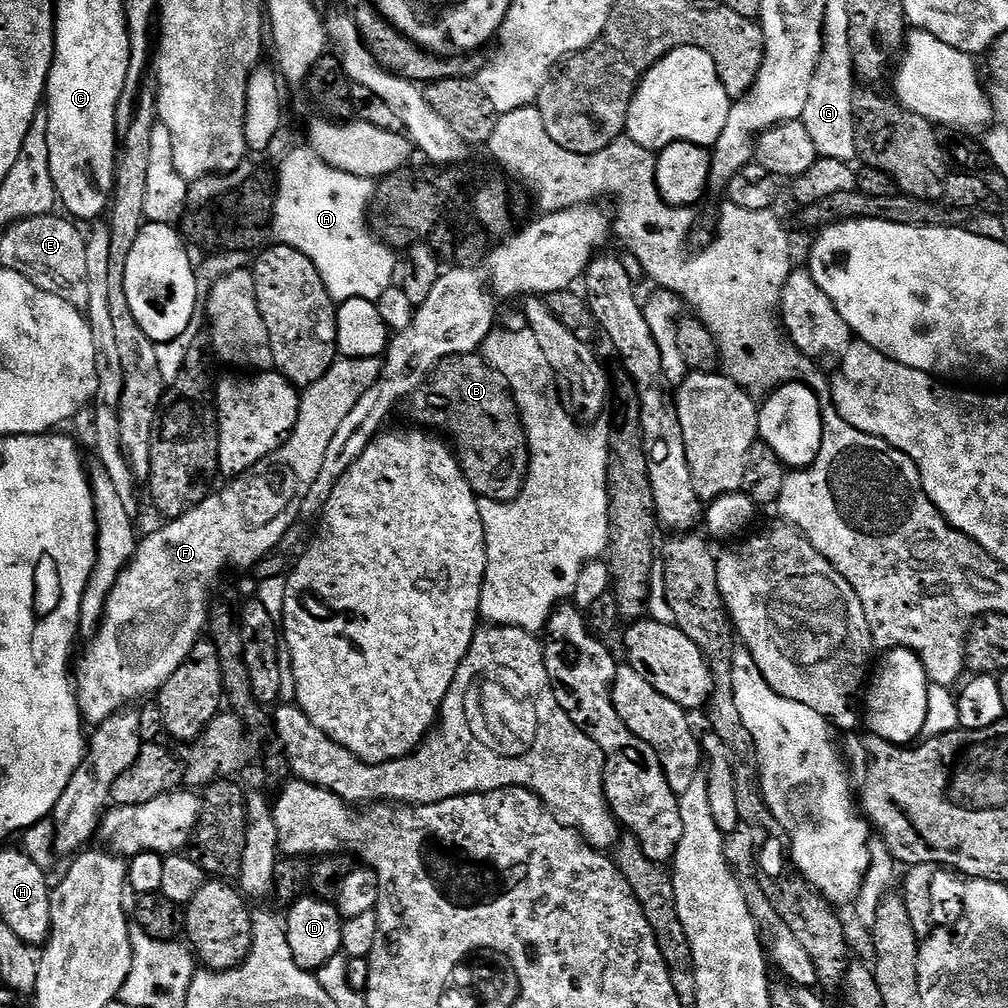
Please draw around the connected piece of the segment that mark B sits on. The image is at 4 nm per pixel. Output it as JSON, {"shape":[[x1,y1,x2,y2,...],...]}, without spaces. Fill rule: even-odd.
{"shape":[[469,354,467,356,451,356,441,360,427,376,423,377,420,385,415,388,407,400,403,401,402,412,413,420,413,425,428,430,437,424,452,435,451,443,460,468,480,498,503,498,516,500,524,489,524,477,528,475,528,436,520,423,520,411,516,408,516,400,508,388,506,378,497,368,493,368,483,355]]}

